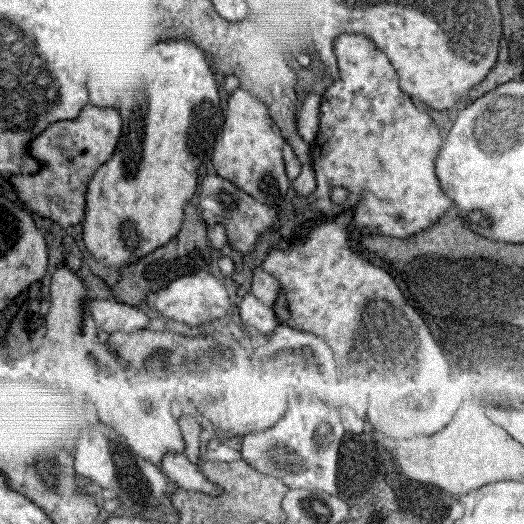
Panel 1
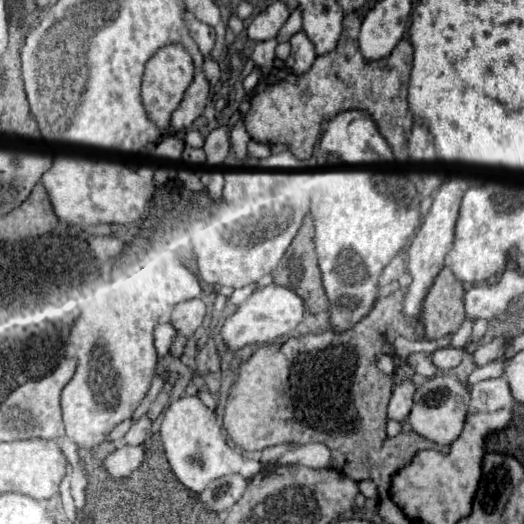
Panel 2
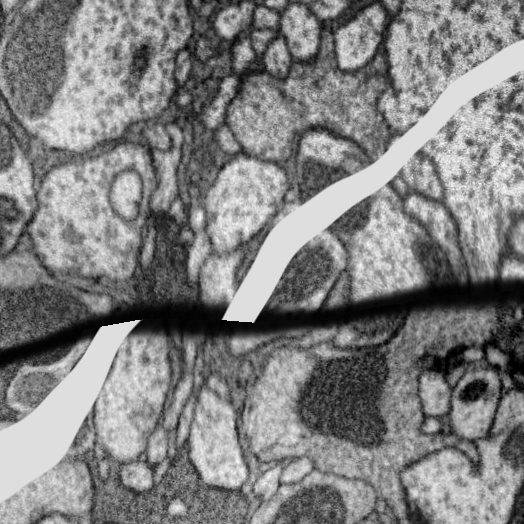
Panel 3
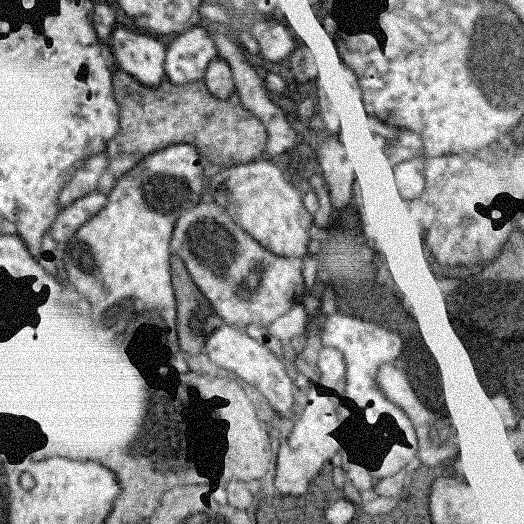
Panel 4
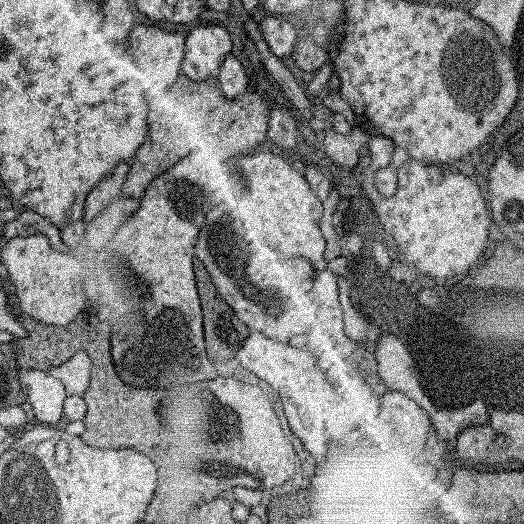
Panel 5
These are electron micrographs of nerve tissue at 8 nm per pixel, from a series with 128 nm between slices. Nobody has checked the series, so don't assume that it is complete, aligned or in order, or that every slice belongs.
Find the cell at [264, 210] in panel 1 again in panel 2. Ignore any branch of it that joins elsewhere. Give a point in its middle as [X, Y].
[234, 243]

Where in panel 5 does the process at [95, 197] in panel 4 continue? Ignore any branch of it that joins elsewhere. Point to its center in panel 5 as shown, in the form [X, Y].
[99, 231]

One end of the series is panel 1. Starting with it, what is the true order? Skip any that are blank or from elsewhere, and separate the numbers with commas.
1, 2, 3, 4, 5

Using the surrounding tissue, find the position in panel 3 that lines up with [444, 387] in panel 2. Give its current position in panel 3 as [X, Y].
[472, 392]

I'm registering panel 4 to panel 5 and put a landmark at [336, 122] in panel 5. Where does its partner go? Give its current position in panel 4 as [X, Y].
[332, 134]

